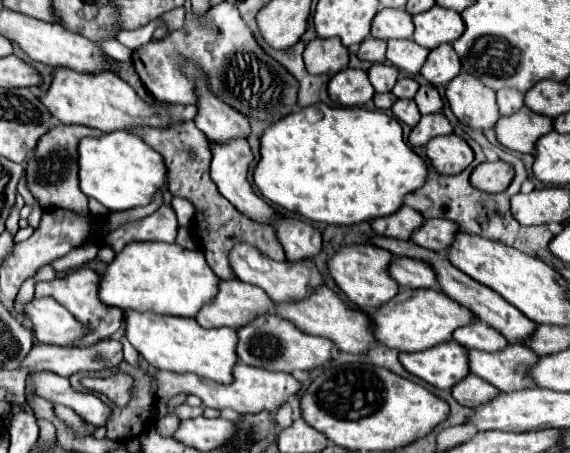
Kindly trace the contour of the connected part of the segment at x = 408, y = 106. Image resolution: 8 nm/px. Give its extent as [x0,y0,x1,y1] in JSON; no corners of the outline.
[391,100,421,128]

